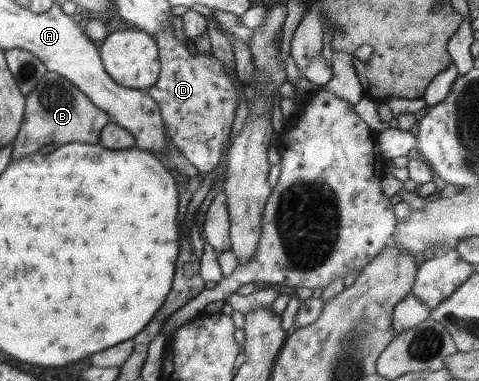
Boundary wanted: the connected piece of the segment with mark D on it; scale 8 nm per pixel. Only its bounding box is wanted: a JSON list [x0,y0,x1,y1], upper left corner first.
[145,29,237,174]

